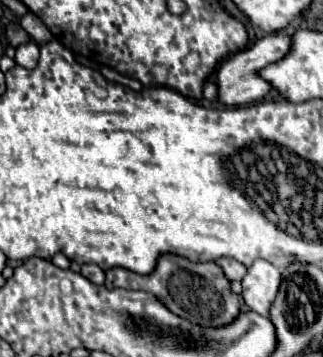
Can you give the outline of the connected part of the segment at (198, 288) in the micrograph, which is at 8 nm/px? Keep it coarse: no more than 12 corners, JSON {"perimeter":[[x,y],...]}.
{"perimeter":[[162,255],[150,275],[114,267],[108,289],[152,293],[174,315],[224,327],[240,299],[220,265]]}

